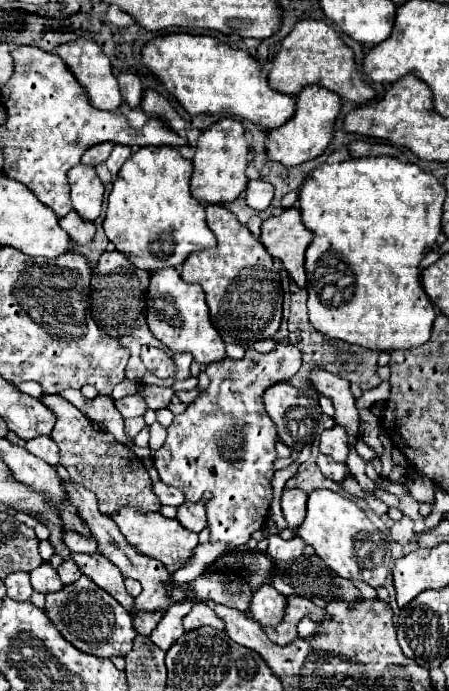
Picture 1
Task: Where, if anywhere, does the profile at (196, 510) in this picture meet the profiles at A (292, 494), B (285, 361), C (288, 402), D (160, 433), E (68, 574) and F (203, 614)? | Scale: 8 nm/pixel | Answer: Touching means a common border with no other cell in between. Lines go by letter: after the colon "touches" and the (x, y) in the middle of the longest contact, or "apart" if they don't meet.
A: apart
B: touches (205, 513)
C: apart
D: apart
E: apart
F: apart

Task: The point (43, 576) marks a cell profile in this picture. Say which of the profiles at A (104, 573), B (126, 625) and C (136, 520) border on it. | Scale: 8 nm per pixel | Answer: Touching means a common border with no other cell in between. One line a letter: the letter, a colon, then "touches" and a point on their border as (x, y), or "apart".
A: apart
B: touches (55, 590)
C: apart

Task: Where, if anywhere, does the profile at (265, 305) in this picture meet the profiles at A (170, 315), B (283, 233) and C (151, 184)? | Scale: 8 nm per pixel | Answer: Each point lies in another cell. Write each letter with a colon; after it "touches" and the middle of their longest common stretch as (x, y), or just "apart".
A: touches (206, 304)
B: touches (265, 248)
C: touches (213, 233)

